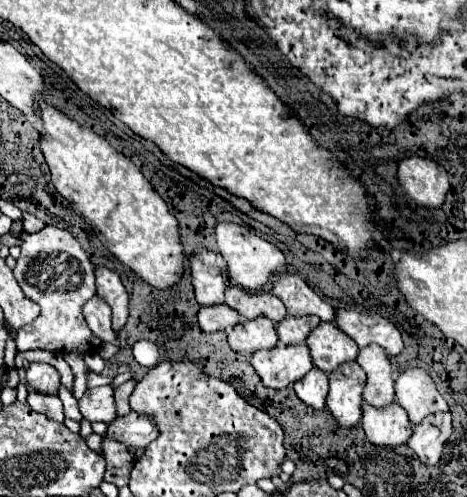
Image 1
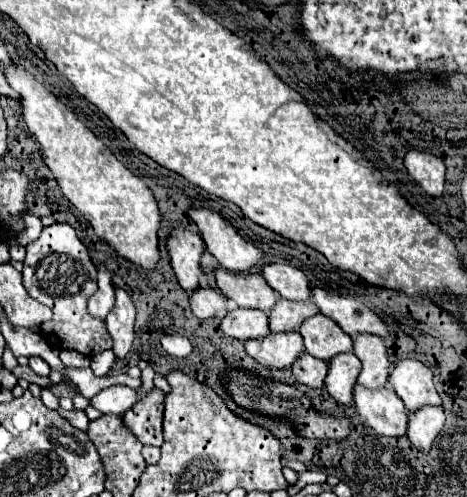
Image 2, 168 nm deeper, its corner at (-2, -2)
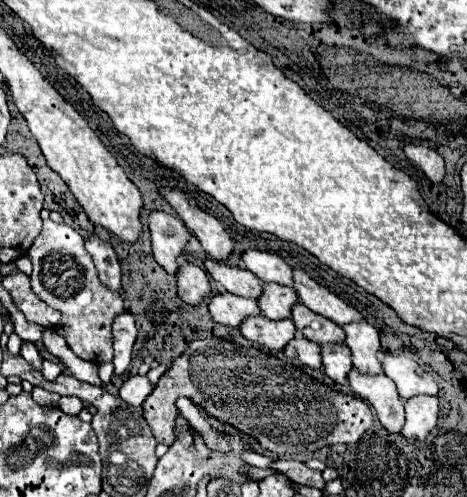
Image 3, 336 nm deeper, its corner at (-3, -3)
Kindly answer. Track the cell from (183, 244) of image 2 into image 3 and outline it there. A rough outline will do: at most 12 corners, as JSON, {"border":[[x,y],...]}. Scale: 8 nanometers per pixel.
{"border":[[151,211],[151,253],[169,275],[191,233],[181,219]]}

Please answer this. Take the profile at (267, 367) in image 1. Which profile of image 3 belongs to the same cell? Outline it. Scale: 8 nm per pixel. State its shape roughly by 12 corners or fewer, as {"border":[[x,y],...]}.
{"border":[[263,315],[243,319],[239,331],[249,341],[277,351],[295,337],[291,319]]}

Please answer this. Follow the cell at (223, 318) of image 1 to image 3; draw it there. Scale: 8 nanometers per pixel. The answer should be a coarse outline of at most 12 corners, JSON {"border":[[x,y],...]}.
{"border":[[183,261],[177,295],[189,305],[211,295],[207,273]]}

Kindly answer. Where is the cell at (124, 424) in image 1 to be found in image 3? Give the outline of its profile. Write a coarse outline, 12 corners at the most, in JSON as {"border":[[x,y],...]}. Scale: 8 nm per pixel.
{"border":[[195,339],[143,403],[179,397],[277,455],[357,443],[373,415],[295,361]]}

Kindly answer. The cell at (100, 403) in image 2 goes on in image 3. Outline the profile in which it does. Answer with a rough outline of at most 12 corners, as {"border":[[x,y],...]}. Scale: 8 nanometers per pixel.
{"border":[[131,375],[119,397],[141,407],[153,391],[147,375]]}

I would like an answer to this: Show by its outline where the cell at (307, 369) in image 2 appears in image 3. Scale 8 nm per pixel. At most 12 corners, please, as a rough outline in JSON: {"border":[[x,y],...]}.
{"border":[[297,335],[283,349],[287,357],[321,369],[321,347]]}

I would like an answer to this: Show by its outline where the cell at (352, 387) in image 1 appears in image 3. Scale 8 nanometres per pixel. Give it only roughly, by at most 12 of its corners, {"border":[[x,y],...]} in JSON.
{"border":[[345,343],[321,347],[325,373],[337,385],[347,383],[353,367]]}

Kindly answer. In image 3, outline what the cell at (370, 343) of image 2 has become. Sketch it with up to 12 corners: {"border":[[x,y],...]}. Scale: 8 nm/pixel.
{"border":[[367,321],[343,325],[353,365],[383,373],[377,329]]}

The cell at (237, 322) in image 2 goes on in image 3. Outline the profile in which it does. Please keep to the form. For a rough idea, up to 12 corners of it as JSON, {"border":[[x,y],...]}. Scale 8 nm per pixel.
{"border":[[211,295],[211,317],[227,327],[239,327],[245,317],[261,313],[255,299]]}

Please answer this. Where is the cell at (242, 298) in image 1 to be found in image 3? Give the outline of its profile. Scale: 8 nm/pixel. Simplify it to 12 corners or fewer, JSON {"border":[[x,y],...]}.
{"border":[[207,259],[207,273],[229,293],[257,299],[261,279],[251,271]]}

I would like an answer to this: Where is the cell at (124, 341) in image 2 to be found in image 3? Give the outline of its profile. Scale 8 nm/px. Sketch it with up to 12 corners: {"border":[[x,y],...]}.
{"border":[[131,313],[113,323],[113,365],[123,375],[131,363],[137,327]]}

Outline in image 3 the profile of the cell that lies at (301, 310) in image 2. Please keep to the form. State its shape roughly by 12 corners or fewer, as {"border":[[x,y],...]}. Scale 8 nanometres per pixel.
{"border":[[263,283],[257,305],[267,319],[291,317],[293,287]]}

